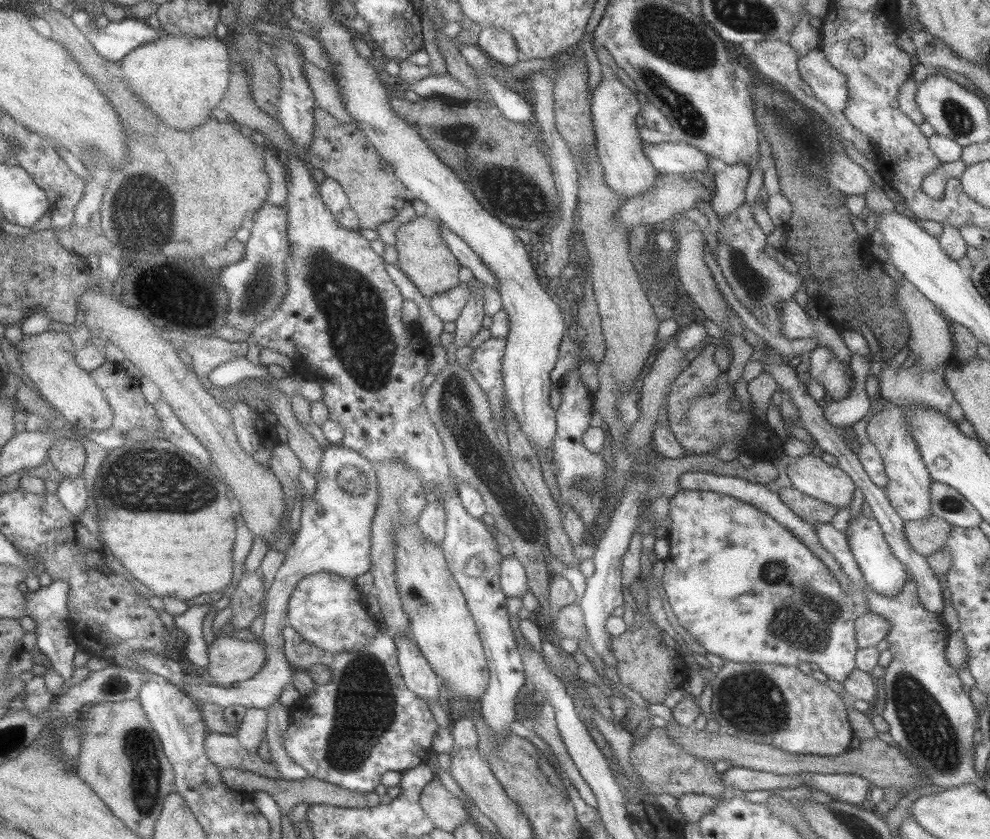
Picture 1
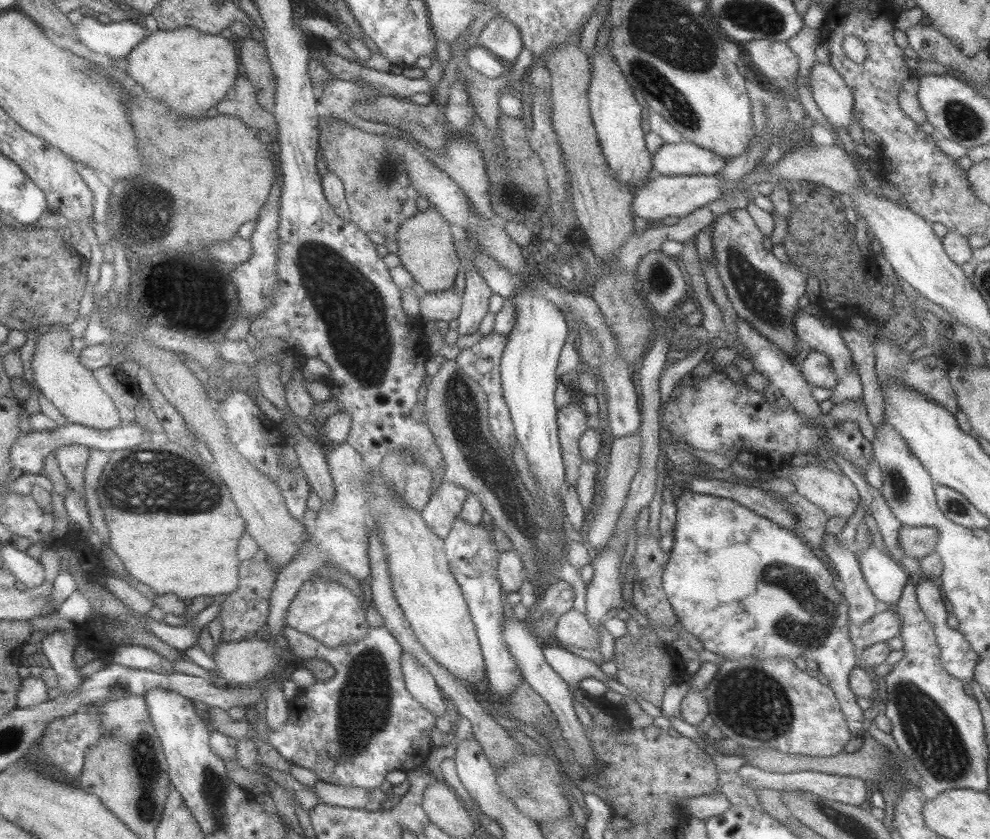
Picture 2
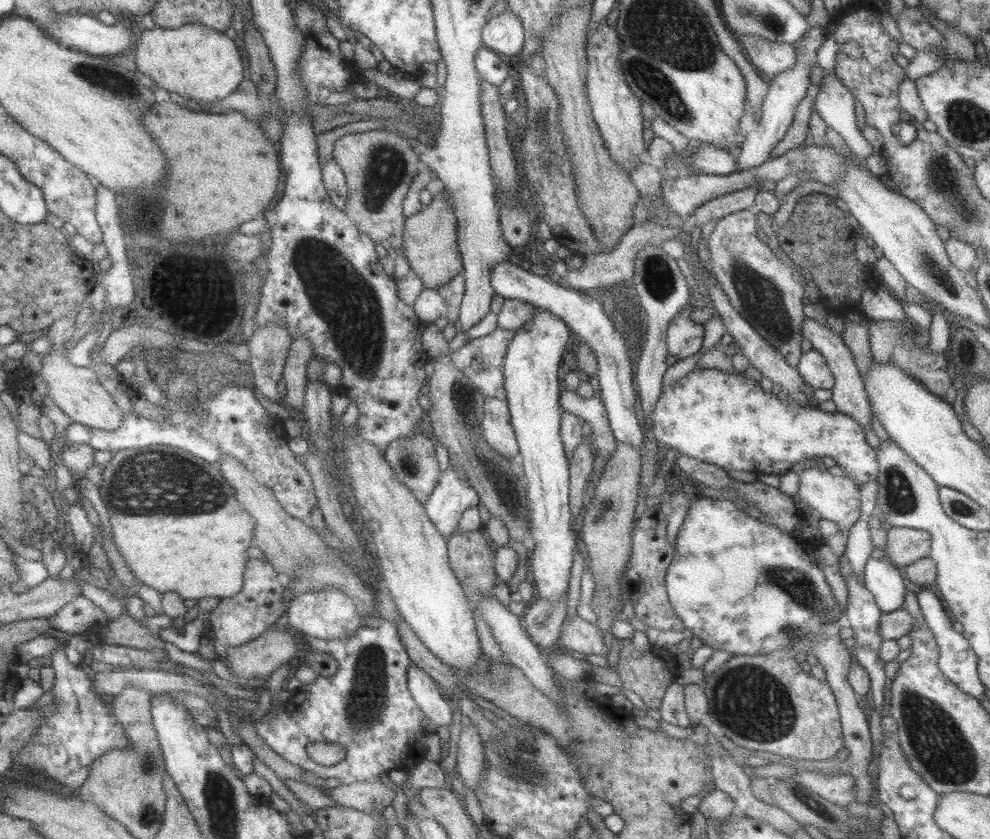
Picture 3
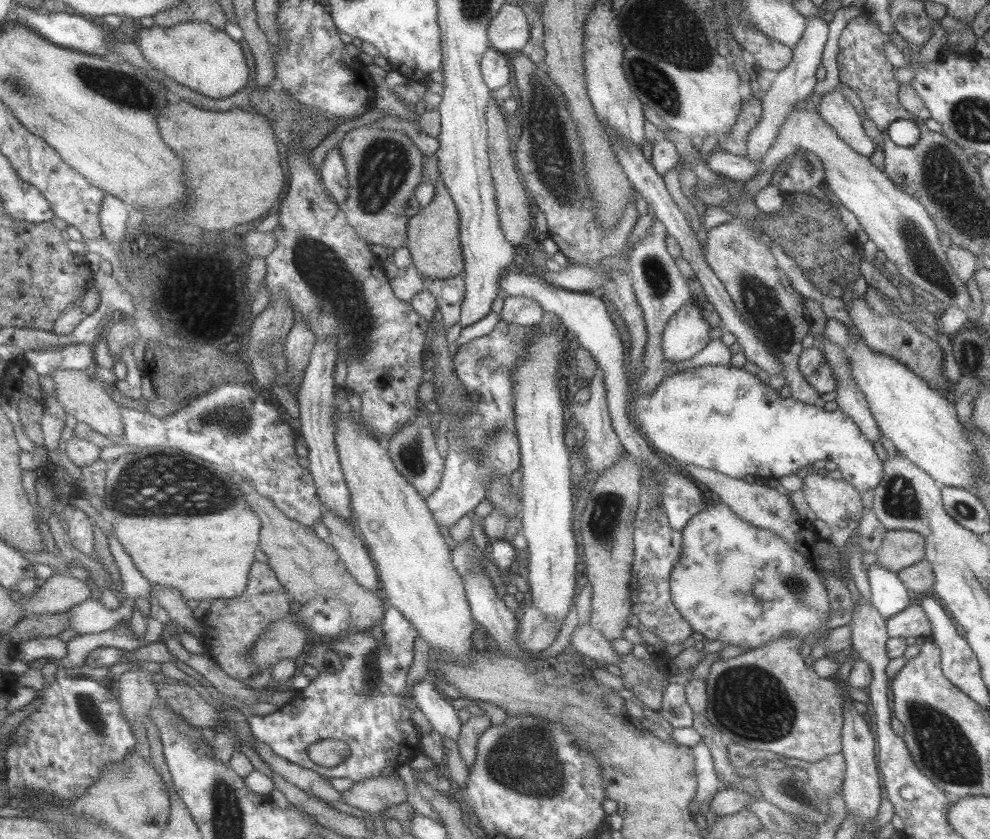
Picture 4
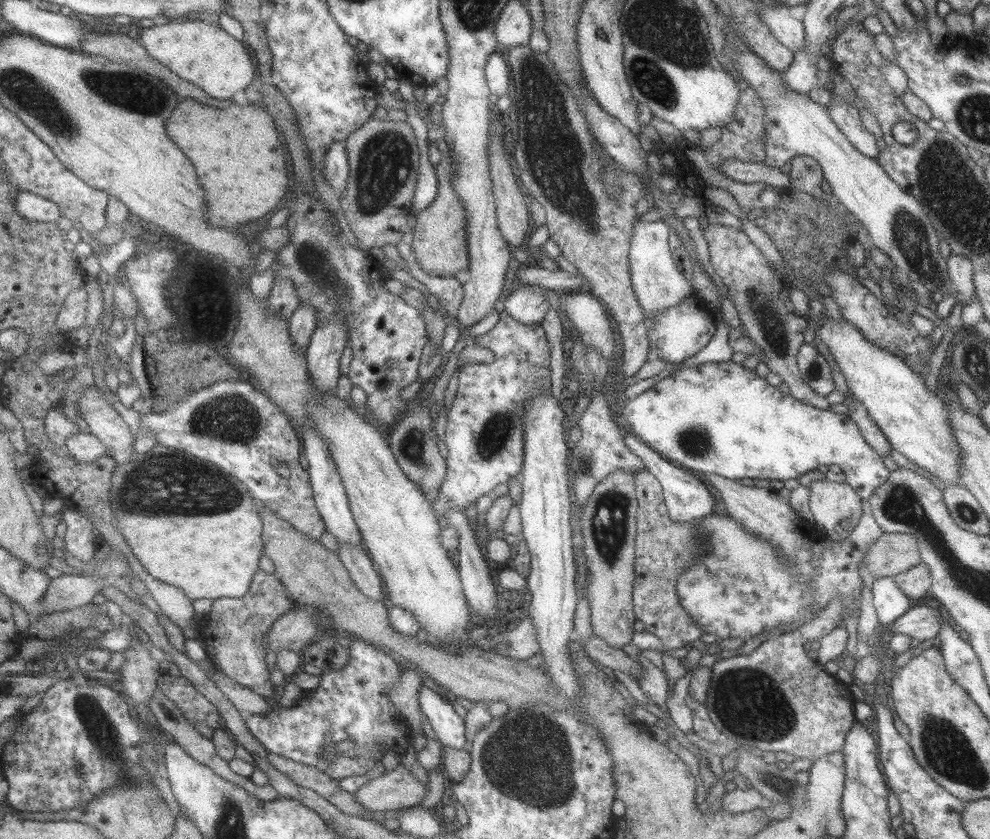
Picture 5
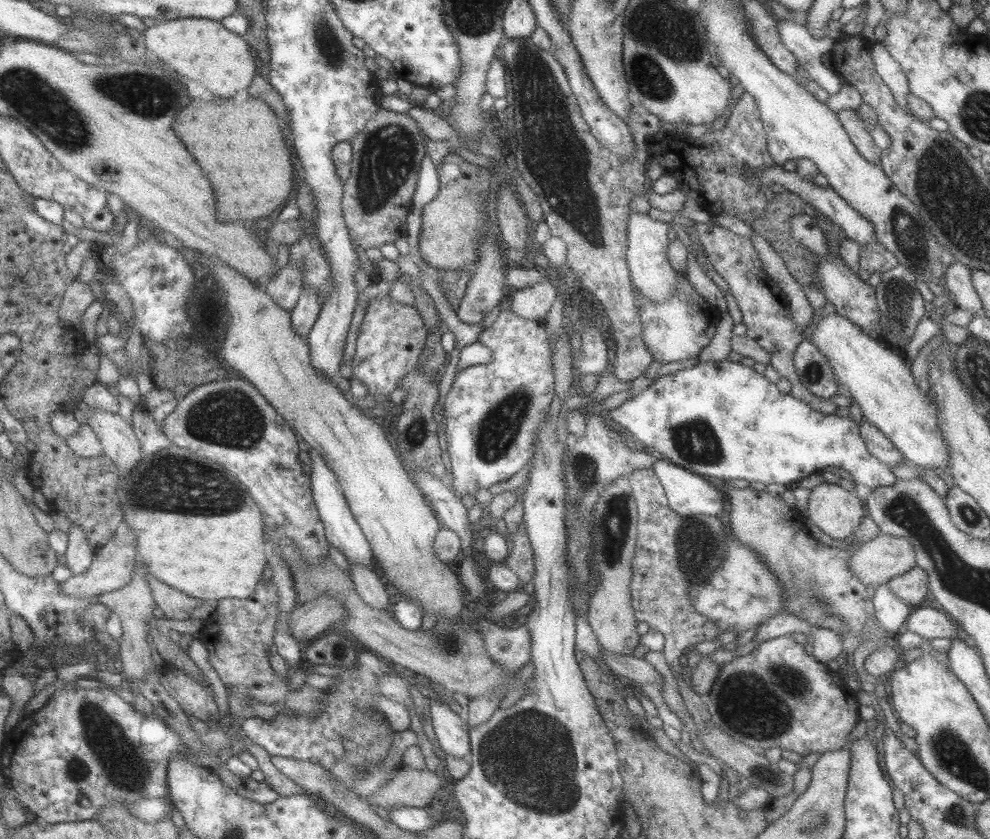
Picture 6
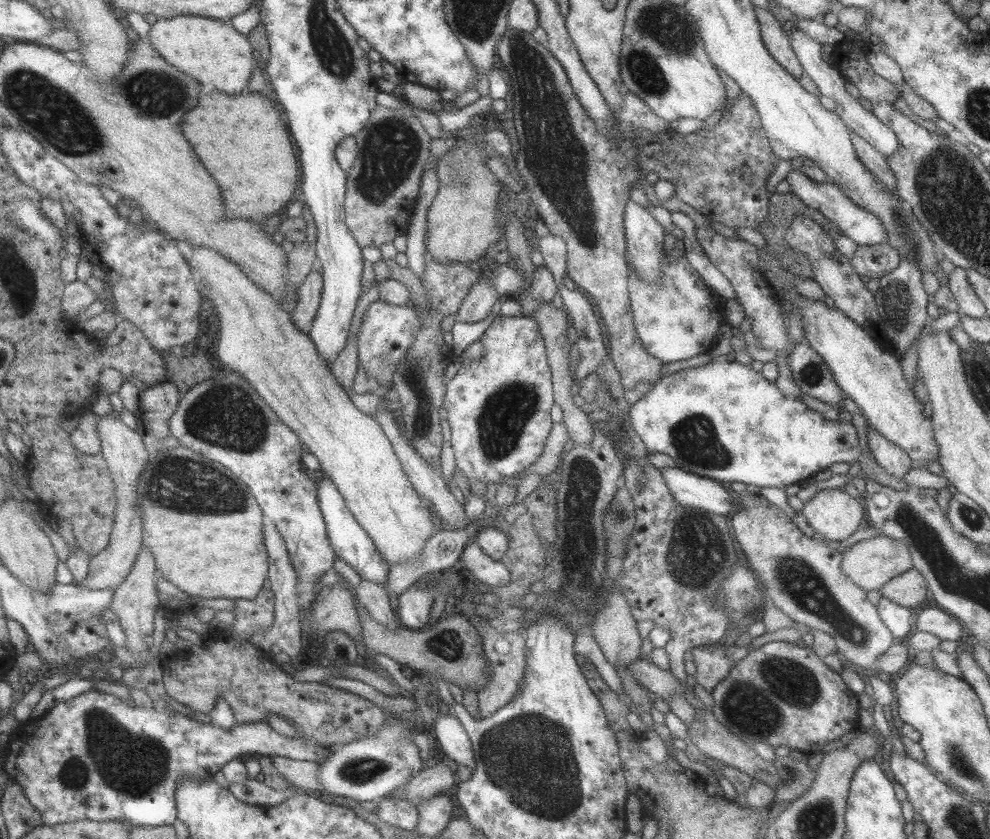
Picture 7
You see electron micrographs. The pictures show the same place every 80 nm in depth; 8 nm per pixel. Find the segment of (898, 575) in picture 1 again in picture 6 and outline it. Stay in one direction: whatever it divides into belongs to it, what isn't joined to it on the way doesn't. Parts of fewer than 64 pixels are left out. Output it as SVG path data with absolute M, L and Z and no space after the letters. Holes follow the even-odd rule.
M886 583L874 588L871 600L876 622L892 636L901 632L904 620L909 616L912 609L911 606L891 593Z

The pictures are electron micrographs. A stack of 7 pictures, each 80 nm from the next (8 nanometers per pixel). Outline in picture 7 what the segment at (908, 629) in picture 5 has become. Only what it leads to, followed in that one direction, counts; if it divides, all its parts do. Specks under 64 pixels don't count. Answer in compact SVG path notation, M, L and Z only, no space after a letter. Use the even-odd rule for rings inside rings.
M934 605L916 611L913 631L930 632L939 640L954 640L956 642L963 639L966 634L960 621Z

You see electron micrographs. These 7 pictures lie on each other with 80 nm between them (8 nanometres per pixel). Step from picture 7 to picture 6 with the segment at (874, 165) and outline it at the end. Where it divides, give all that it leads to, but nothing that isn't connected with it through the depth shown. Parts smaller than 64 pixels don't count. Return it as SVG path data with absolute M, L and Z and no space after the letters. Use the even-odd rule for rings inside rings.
M851 109L834 112L840 120L842 127L854 144L857 152L869 162L879 165L880 149L873 142L872 136L866 131L859 116Z

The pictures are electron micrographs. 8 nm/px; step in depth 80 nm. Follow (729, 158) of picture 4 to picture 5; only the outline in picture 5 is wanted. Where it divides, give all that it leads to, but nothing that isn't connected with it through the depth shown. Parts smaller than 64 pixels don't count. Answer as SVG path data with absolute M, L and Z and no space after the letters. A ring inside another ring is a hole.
M735 158L725 159L720 171L731 180L742 183L762 182L766 185L785 190L788 186L788 176L778 168L765 166L763 162L743 162Z

